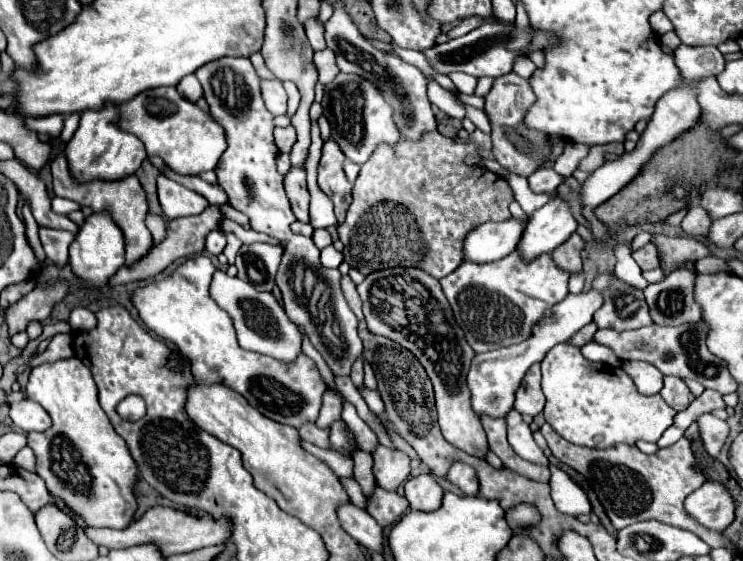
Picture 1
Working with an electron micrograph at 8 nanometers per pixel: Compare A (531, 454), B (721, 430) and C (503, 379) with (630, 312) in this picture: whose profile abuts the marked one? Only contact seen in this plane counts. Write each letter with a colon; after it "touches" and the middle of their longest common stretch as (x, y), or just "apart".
A: apart
B: apart
C: touches (600, 307)

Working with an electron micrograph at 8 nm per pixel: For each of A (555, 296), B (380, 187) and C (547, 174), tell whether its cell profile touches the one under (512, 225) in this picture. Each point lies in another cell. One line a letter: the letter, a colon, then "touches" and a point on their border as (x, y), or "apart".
A: touches (489, 260)
B: touches (475, 229)
C: apart

